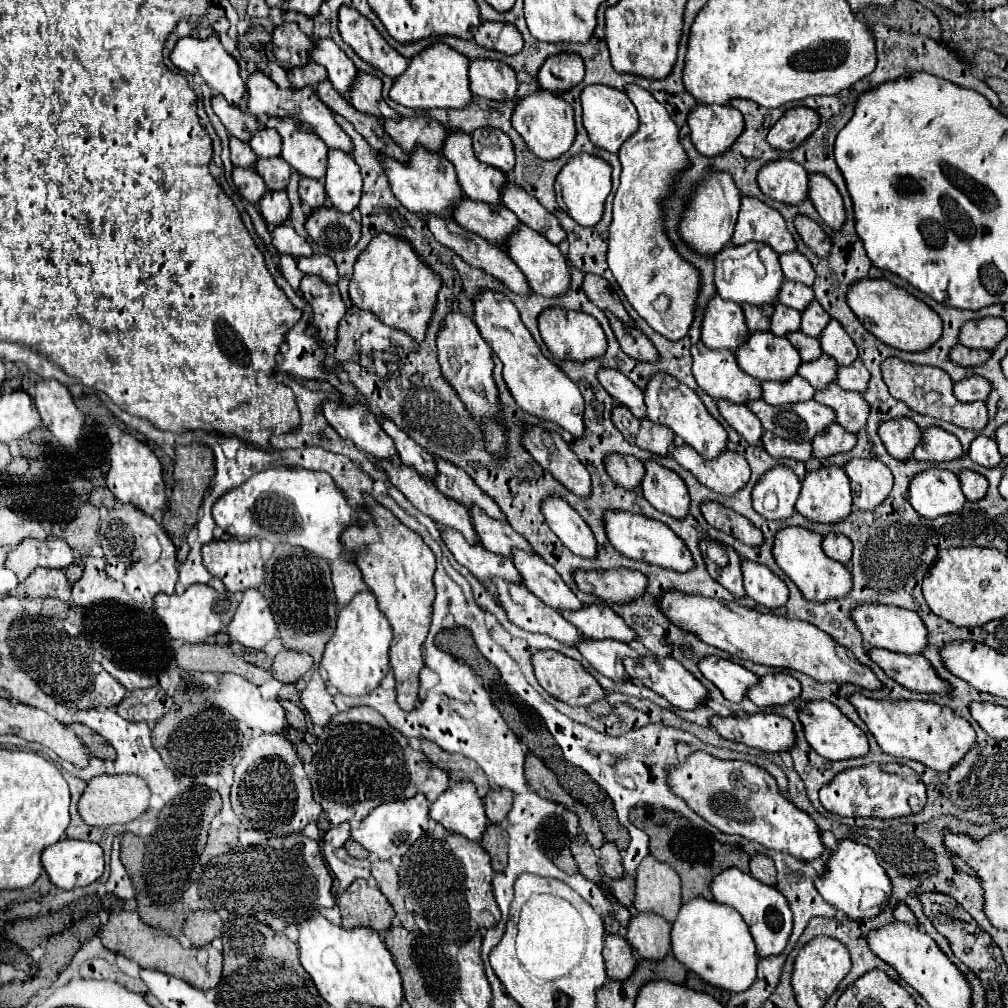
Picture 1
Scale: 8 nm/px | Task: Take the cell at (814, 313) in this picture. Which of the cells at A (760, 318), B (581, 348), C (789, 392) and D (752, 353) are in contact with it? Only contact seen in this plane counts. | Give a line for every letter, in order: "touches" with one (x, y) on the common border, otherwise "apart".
A: apart
B: apart
C: apart
D: apart

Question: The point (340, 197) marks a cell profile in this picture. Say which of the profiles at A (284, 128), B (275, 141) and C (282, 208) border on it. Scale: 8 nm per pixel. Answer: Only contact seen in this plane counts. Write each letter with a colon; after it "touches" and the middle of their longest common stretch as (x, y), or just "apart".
A: touches (327, 165)
B: apart
C: apart

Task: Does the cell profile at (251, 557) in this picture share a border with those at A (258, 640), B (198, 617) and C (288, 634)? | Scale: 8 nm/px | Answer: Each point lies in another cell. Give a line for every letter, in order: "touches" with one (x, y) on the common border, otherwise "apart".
A: touches (247, 588)
B: touches (232, 591)
C: touches (264, 571)

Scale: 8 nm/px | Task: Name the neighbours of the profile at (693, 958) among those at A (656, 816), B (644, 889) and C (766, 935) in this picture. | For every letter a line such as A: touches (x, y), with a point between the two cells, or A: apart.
A: touches (698, 896)
B: touches (677, 913)
C: touches (743, 921)

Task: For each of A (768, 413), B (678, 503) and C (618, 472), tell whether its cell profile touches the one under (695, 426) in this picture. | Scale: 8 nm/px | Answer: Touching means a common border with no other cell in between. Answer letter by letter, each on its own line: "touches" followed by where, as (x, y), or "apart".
A: apart
B: apart
C: apart

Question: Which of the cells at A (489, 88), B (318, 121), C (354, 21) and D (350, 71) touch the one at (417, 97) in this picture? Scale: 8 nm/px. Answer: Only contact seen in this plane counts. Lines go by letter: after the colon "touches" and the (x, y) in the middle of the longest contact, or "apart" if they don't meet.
A: touches (468, 80)
B: apart
C: touches (404, 71)
D: apart

